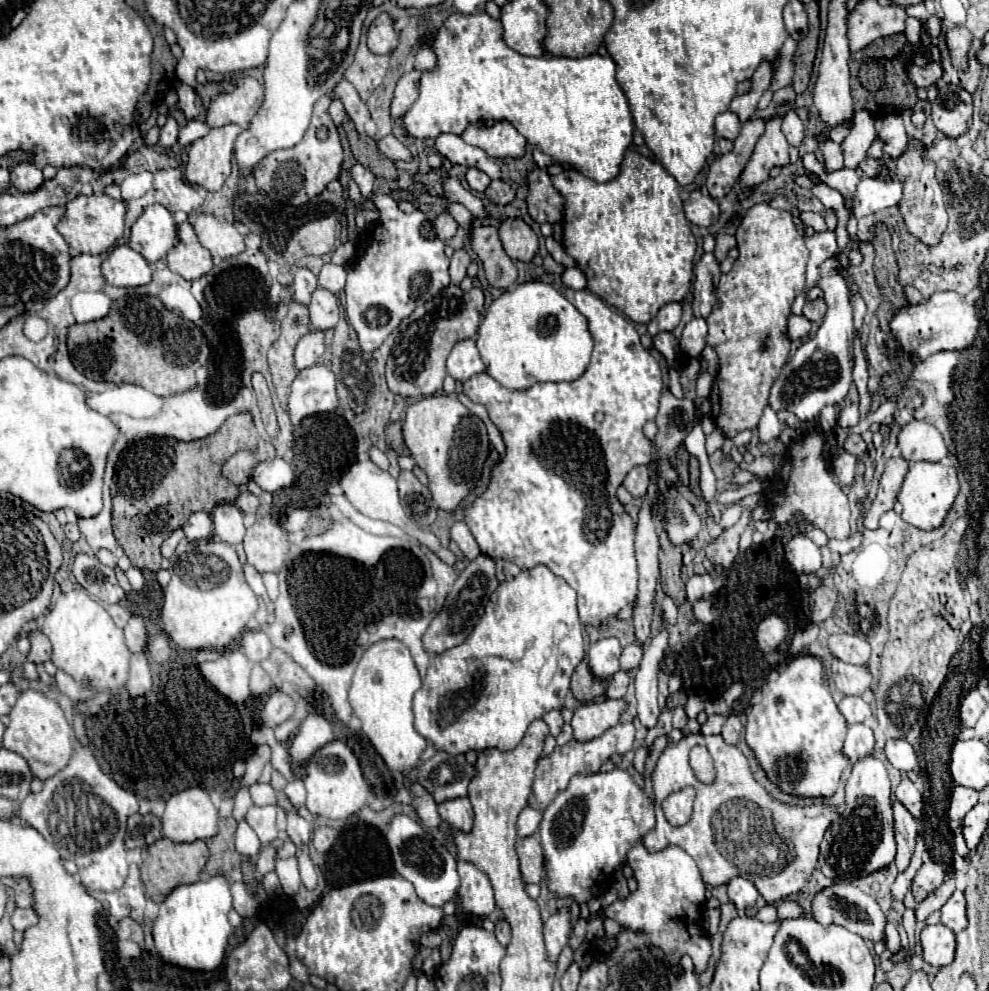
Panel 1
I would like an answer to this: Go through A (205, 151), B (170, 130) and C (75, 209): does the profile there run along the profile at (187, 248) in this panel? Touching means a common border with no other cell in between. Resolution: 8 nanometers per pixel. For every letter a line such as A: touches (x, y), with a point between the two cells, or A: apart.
A: apart
B: apart
C: apart

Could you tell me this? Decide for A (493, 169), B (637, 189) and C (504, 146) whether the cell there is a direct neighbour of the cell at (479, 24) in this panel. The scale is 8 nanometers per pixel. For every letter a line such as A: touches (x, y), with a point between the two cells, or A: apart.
A: touches (448, 132)
B: touches (594, 179)
C: touches (499, 120)

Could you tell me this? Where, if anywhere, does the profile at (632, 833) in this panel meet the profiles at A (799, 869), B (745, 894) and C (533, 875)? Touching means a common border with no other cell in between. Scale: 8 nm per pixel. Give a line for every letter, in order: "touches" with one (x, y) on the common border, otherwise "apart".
A: touches (654, 819)
B: apart
C: touches (542, 853)

